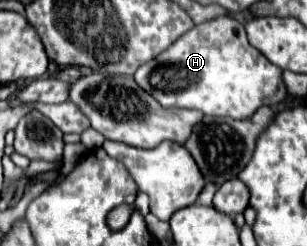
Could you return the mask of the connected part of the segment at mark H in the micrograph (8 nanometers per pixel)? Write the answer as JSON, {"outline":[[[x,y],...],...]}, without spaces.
{"outline":[[[216,17],[196,25],[194,29],[184,33],[170,49],[166,49],[152,61],[140,65],[134,79],[162,107],[186,107],[212,117],[244,119],[250,117],[262,105],[274,107],[286,99],[286,89],[280,81],[280,75],[282,71],[276,69],[276,65],[268,65],[268,59],[248,43],[244,25],[240,21],[232,17]]]}

